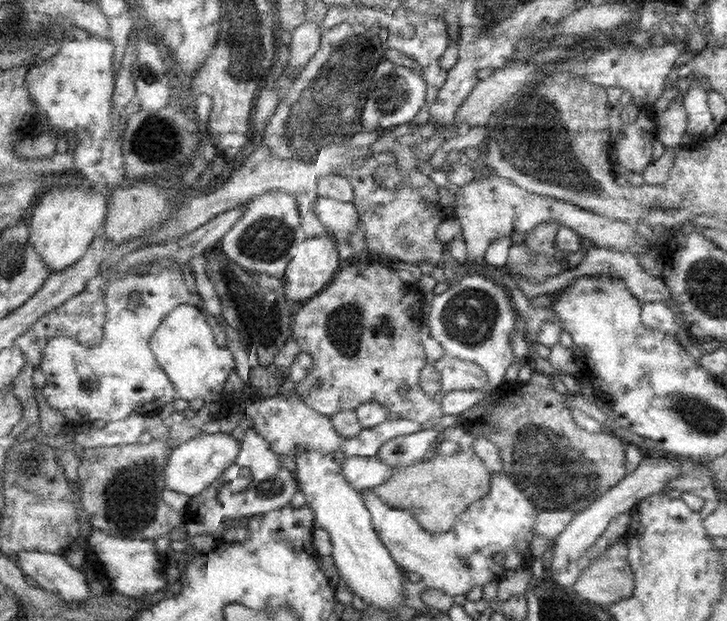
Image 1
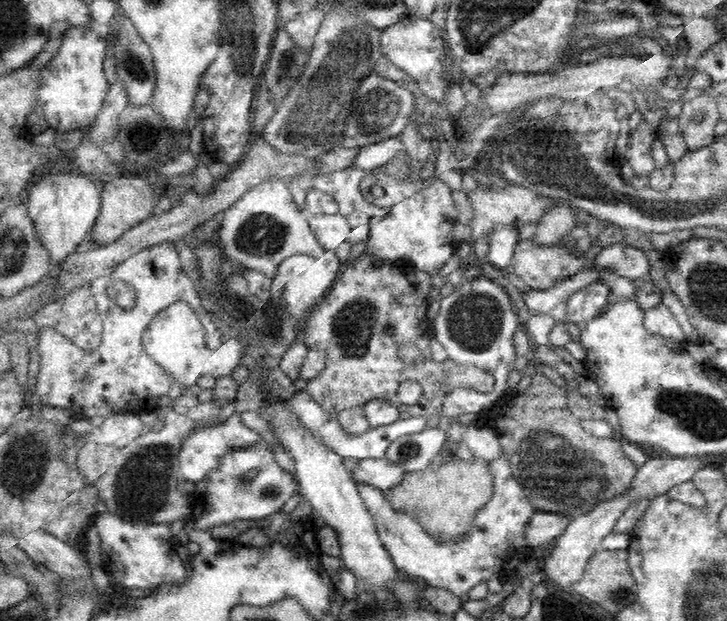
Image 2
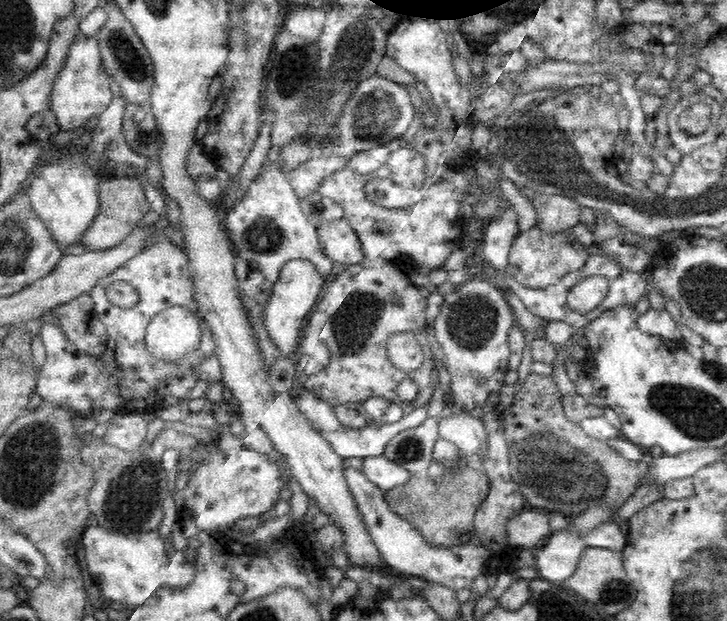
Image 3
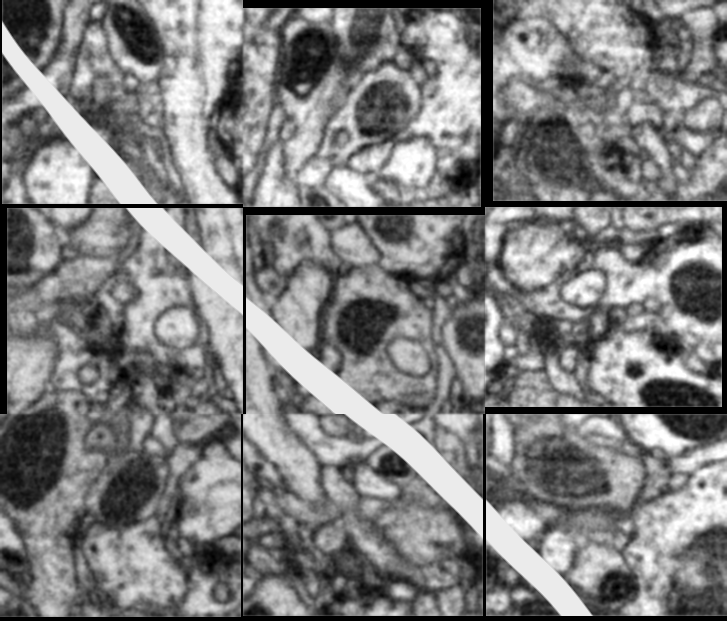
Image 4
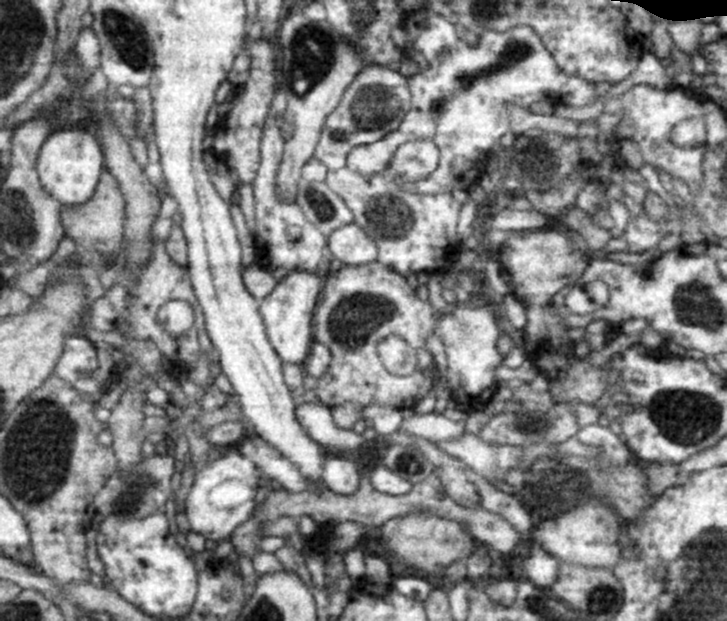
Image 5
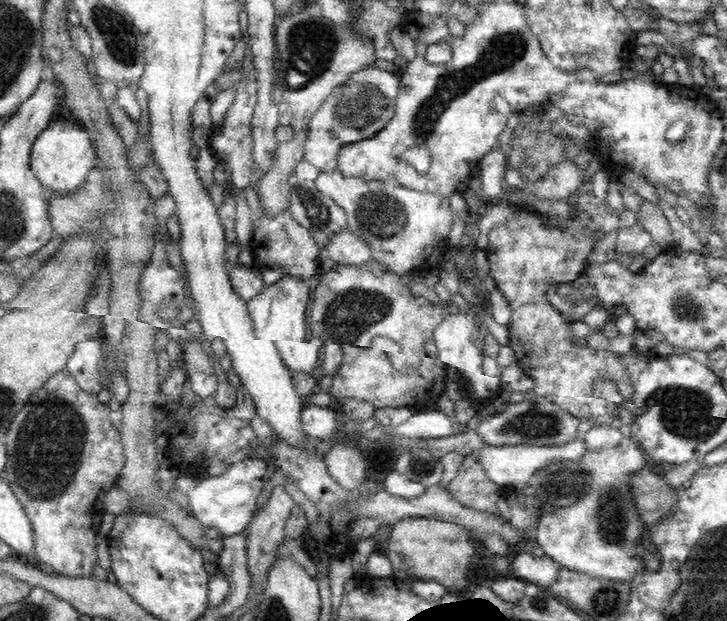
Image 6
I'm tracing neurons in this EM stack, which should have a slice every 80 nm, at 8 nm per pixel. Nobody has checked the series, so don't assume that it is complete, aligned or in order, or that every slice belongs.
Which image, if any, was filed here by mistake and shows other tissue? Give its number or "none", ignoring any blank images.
none

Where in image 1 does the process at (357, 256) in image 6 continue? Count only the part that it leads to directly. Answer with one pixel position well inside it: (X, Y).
(340, 218)

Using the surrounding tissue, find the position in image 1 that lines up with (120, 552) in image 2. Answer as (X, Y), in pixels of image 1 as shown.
(111, 565)

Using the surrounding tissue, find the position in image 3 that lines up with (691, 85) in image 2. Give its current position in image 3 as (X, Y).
(689, 83)

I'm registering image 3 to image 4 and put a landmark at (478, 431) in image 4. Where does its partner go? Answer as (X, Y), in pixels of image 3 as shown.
(476, 437)

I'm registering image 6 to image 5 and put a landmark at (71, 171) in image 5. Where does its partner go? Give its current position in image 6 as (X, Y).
(62, 170)

